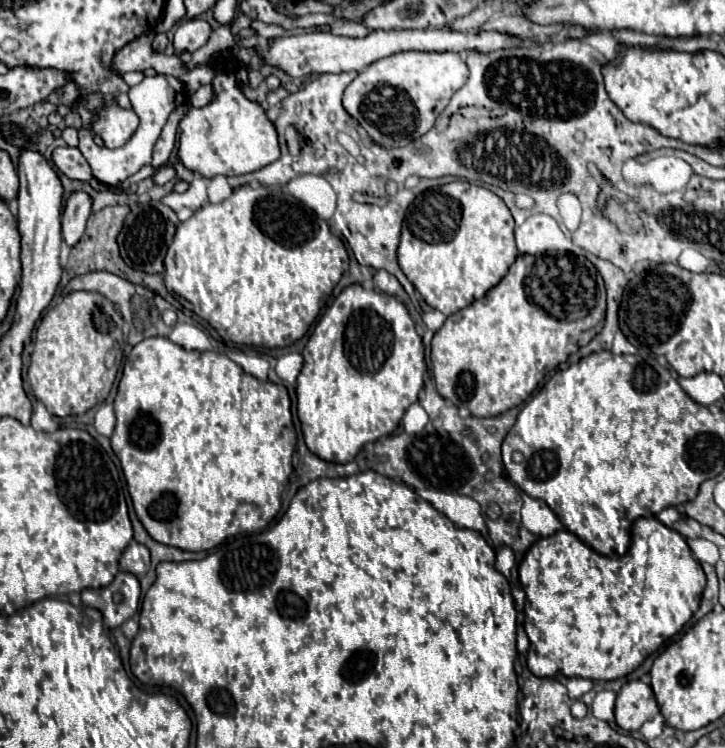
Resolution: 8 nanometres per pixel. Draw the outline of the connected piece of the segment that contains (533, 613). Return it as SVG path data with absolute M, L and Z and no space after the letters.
M642 517L634 523L632 545L620 559L606 559L574 533L560 529L550 537L538 539L528 549L518 573L526 591L524 629L530 639L528 669L538 677L564 675L592 681L626 677L690 621L706 587L702 565L692 557L686 539L654 517Z

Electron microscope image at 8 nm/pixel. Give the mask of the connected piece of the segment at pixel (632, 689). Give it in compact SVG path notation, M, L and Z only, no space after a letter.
M628 681L616 697L616 723L624 731L638 731L644 721L658 713L658 703L650 685L642 681Z

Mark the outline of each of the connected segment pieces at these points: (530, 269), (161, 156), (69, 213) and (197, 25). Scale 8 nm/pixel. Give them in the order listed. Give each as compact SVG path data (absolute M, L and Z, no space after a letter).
M574 253L518 255L514 265L482 299L450 315L432 339L432 373L438 393L456 407L468 407L474 417L494 417L522 405L538 383L570 353L586 345L604 325L604 281L586 257Z
M180 105L170 117L168 117L168 123L164 125L164 129L162 129L162 135L160 135L160 139L156 141L156 147L154 147L154 153L152 153L152 167L154 169L158 169L158 167L162 167L166 161L168 161L168 157L170 157L170 153L172 153L172 149L174 149L174 143L176 143L176 131L178 131L178 121L180 121L180 117L184 115L184 111L188 109L190 105Z
M72 193L64 205L62 213L62 239L68 247L74 247L86 231L86 221L90 217L92 199L86 193Z
M204 19L182 21L176 29L176 35L174 35L176 55L180 55L180 51L184 51L184 49L188 49L188 51L200 49L208 41L210 33L212 33L212 29Z

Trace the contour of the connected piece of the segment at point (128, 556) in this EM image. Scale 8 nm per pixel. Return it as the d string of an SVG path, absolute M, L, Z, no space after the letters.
M132 541L120 557L120 567L134 575L146 573L150 569L150 551L144 545Z

